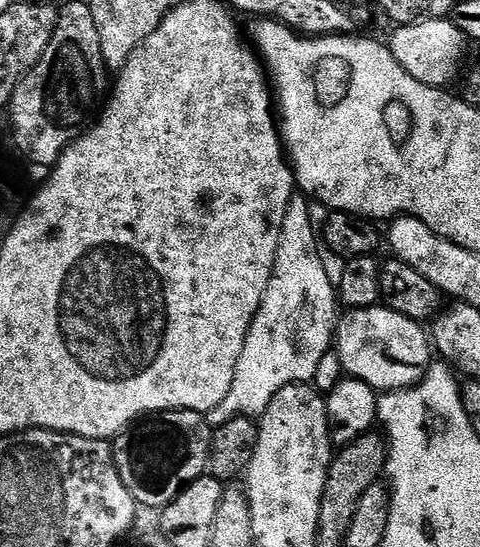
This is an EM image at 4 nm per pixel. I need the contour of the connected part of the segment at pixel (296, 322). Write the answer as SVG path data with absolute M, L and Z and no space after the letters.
M296 197L288 205L282 236L278 242L274 272L268 281L268 289L264 293L260 309L250 326L248 337L244 341L240 361L236 361L232 389L228 389L228 397L224 397L224 401L220 401L220 405L212 413L215 424L227 423L235 417L261 416L262 412L268 409L272 397L280 393L280 389L291 387L294 383L309 384L316 373L316 365L320 365L320 357L332 350L336 339L336 324L340 319L340 300L336 294L335 280L330 280L326 263L318 256L320 235L316 230L316 223L314 227L309 205L311 206L302 197Z

